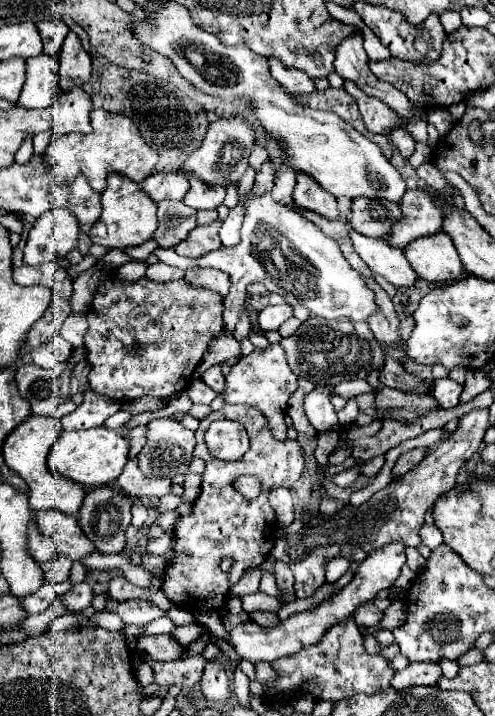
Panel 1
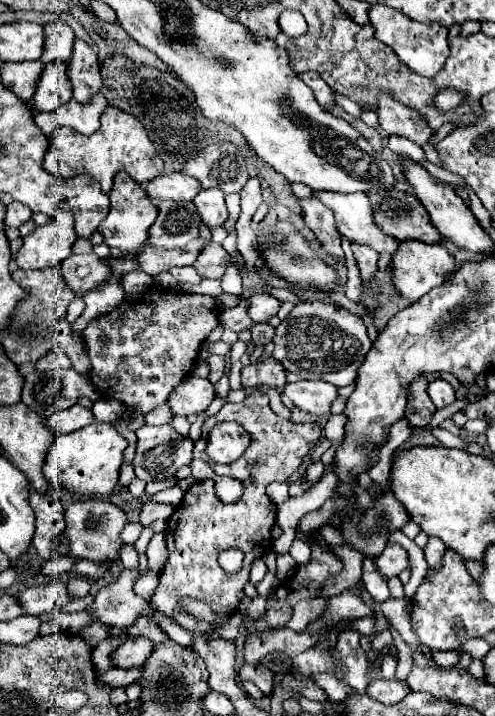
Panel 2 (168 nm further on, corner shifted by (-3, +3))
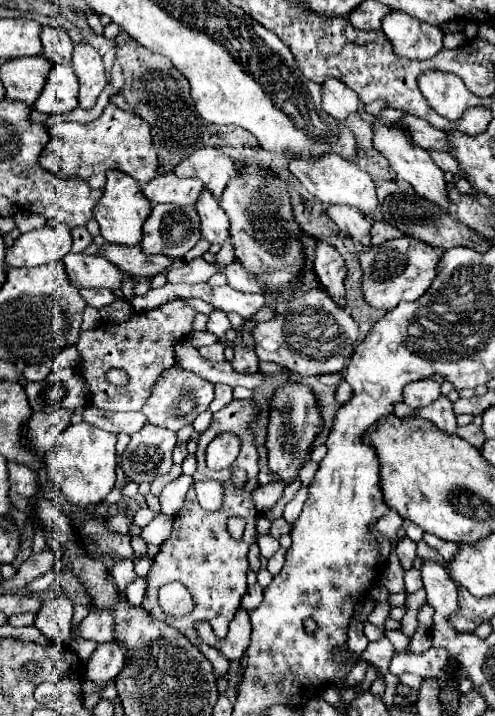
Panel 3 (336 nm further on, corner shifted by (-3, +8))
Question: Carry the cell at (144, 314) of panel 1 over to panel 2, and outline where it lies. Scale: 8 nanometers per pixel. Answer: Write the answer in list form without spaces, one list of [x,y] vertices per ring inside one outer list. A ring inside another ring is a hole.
[[[154,287],[148,291],[144,303],[124,303],[118,311],[102,315],[88,323],[82,331],[88,357],[92,361],[90,381],[106,397],[118,399],[130,409],[140,409],[140,415],[148,415],[152,409],[166,403],[172,389],[190,373],[202,341],[218,327],[220,307],[208,295],[176,295],[170,289]]]

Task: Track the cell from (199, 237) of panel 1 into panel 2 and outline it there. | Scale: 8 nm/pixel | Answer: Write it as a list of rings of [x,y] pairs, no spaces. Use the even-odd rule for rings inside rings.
[[[202,239],[192,241],[192,245],[186,245],[186,249],[156,249],[156,247],[142,247],[136,253],[136,261],[140,265],[140,269],[144,273],[148,273],[150,277],[156,277],[162,271],[168,271],[170,267],[186,267],[192,265],[196,261],[196,257],[200,255],[204,247]]]

